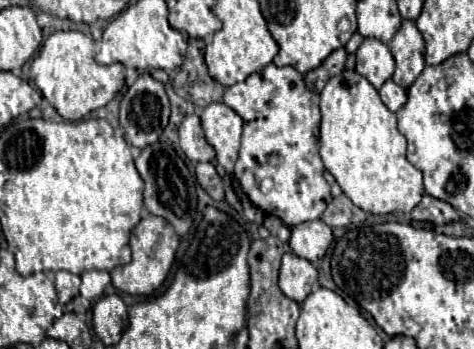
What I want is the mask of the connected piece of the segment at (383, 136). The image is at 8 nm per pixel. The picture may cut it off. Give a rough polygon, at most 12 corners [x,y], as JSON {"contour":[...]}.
{"contour":[[357,71],[321,91],[319,153],[363,211],[409,213],[423,175]]}

